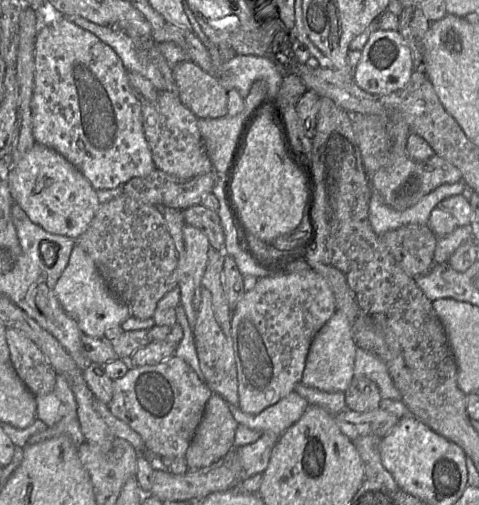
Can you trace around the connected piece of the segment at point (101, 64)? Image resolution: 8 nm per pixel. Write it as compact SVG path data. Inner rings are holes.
M70 16L55 17L52 21L43 22L39 26L34 48L34 82L30 103L32 136L35 143L52 148L65 157L85 176L96 191L114 189L132 178L147 176L156 169L143 130L142 104L131 89L127 76L128 70L117 53L93 33L74 24L68 17Z

